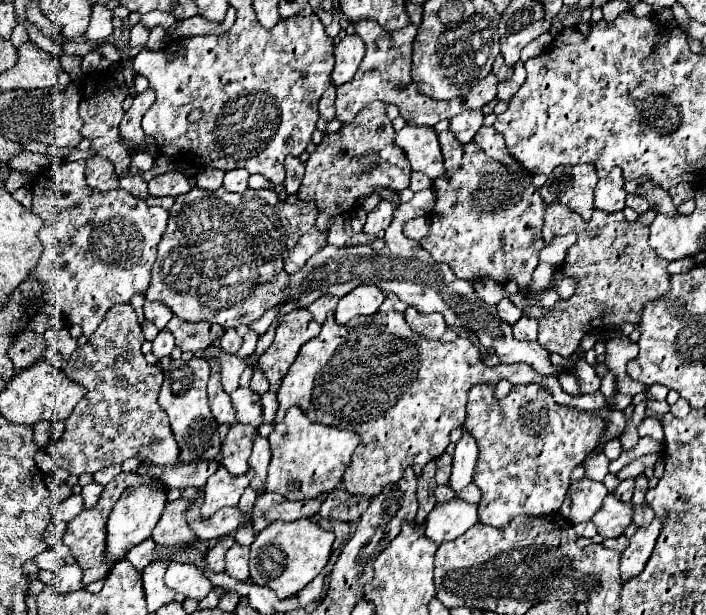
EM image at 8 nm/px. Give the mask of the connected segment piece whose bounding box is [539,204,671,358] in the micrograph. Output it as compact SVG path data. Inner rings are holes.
M549 204L545 212L545 226L543 226L545 242L549 242L557 234L569 234L569 232L577 234L577 242L567 250L567 256L561 264L561 272L577 278L577 290L567 302L559 300L547 316L539 318L539 344L547 348L551 354L555 352L555 354L561 354L563 358L569 356L573 348L577 348L577 340L581 340L585 332L603 332L603 328L607 326L621 326L625 322L639 324L641 310L645 308L645 304L665 296L671 288L671 282L669 282L671 276L667 272L669 262L661 260L653 252L653 248L647 244L649 228L643 226L641 222L629 222L625 220L621 212L607 214L601 210L595 210L591 216L591 222L585 222L581 220L581 216L573 214L573 210L561 204Z

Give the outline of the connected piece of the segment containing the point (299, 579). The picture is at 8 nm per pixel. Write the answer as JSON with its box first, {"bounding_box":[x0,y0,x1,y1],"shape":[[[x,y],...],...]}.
{"bounding_box":[249,518,335,598],"shape":[[[301,518],[295,522],[273,522],[255,536],[251,544],[249,570],[251,580],[259,586],[271,588],[279,598],[295,596],[303,590],[327,564],[335,536],[319,528],[315,522]]]}

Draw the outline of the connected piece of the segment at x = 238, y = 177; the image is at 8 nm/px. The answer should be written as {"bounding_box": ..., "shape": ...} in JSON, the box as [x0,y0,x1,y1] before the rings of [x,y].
{"bounding_box":[223,170,249,192],"shape":[[[229,170],[229,172],[225,172],[223,188],[231,190],[231,192],[245,192],[247,178],[249,178],[249,172],[245,172],[245,170]]]}

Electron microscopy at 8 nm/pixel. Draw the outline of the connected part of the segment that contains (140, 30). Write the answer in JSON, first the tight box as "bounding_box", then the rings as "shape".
{"bounding_box":[129,24,149,48],"shape":[[[141,24],[133,26],[131,36],[129,36],[129,48],[143,48],[147,42],[147,36],[149,36],[149,32]]]}

